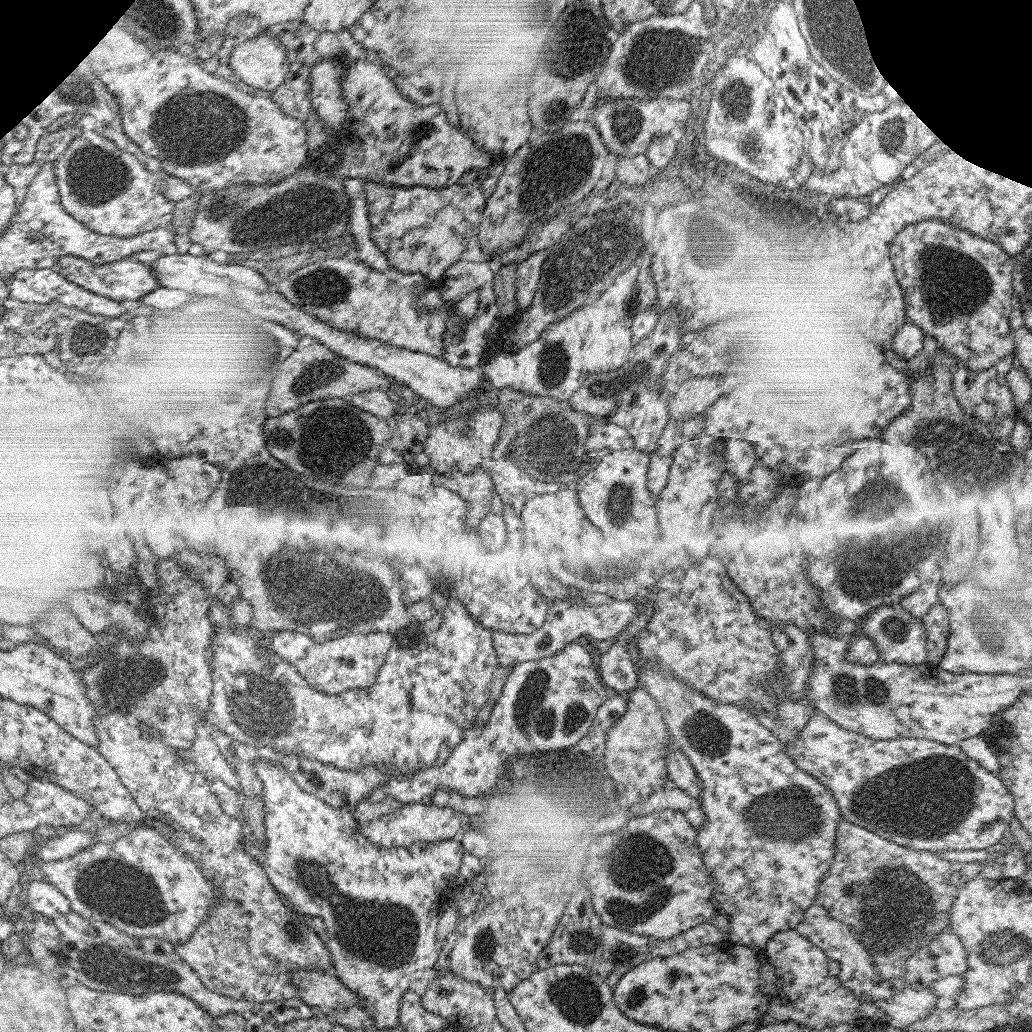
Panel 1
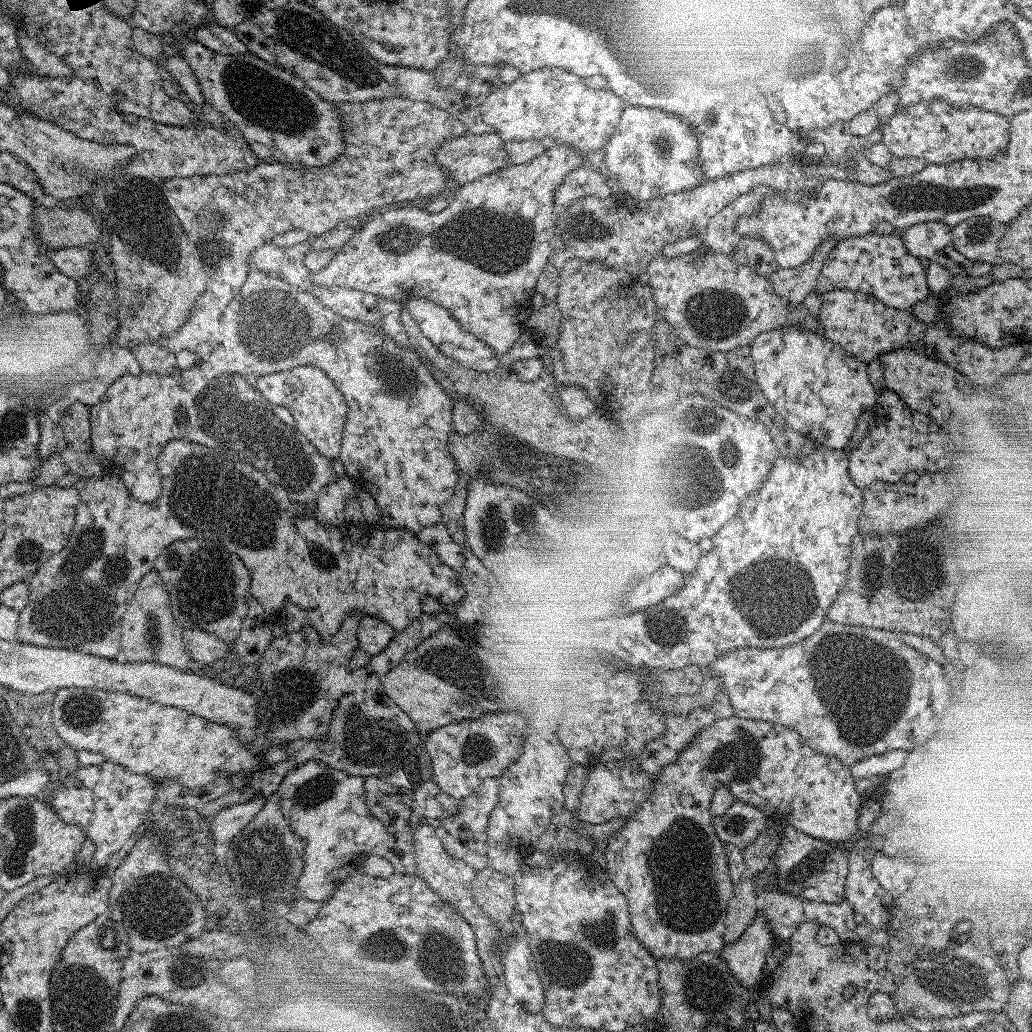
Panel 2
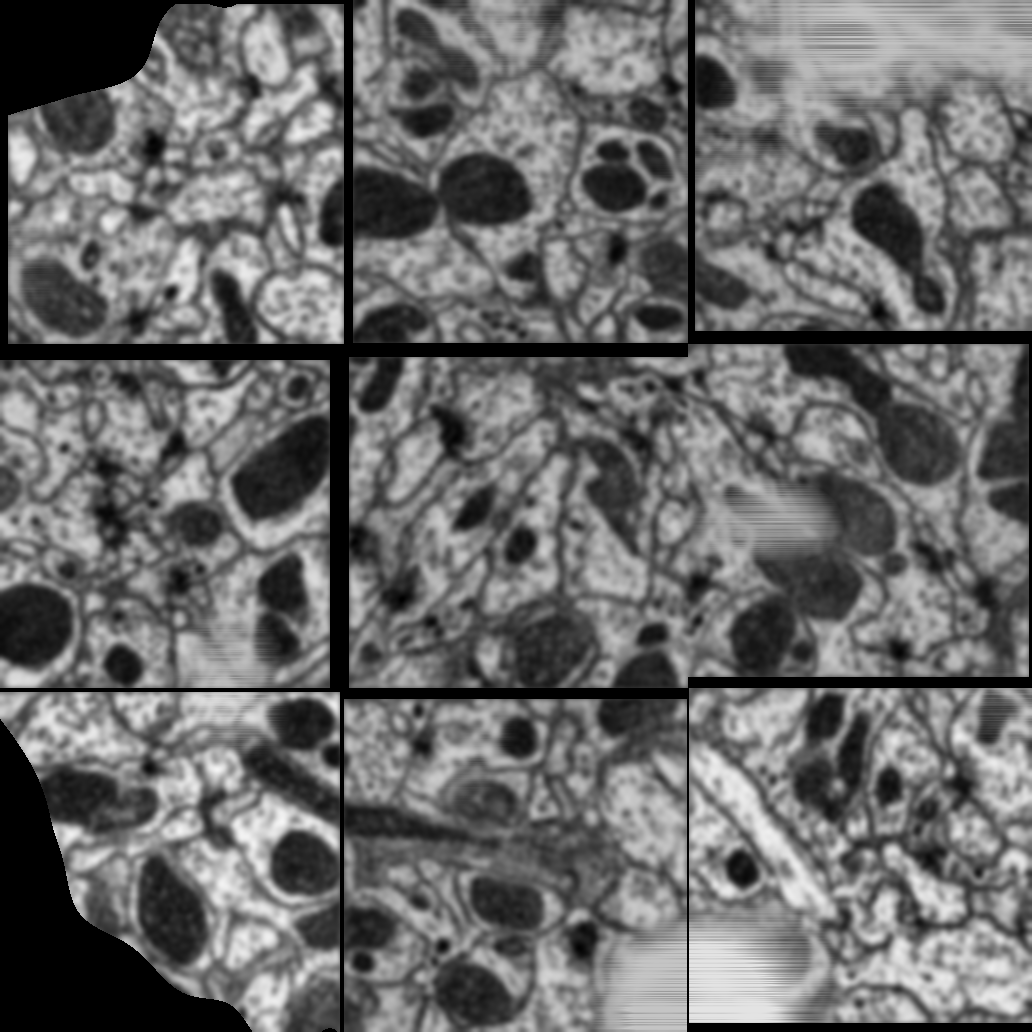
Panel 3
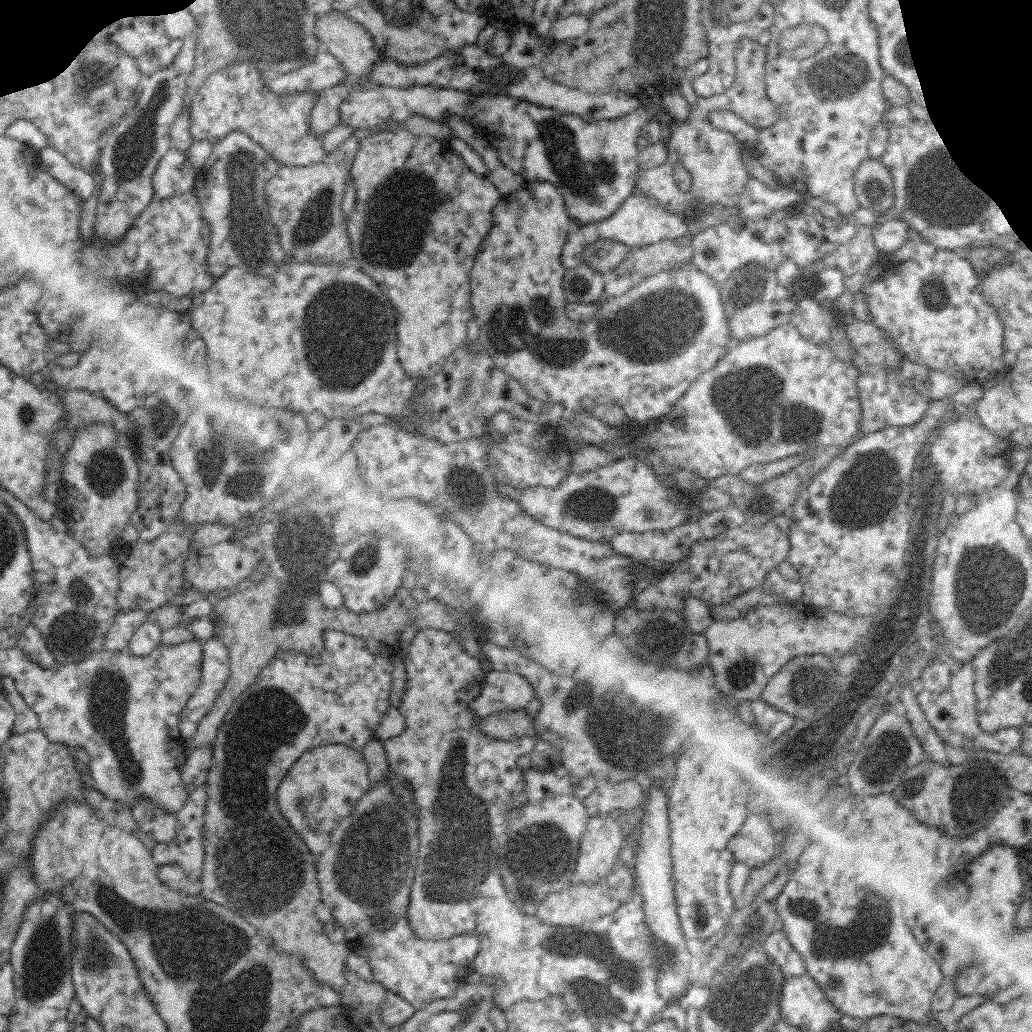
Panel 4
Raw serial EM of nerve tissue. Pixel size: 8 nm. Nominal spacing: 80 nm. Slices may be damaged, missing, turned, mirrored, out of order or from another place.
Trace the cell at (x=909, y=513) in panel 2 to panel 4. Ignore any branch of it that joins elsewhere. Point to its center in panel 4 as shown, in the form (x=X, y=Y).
(x=232, y=200)

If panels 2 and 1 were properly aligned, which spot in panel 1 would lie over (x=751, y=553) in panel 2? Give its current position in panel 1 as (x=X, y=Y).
(x=734, y=834)

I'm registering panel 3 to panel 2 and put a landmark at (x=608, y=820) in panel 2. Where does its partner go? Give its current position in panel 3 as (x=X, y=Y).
(x=386, y=488)

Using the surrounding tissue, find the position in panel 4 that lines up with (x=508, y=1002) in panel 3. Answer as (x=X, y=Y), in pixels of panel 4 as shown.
(x=960, y=816)

